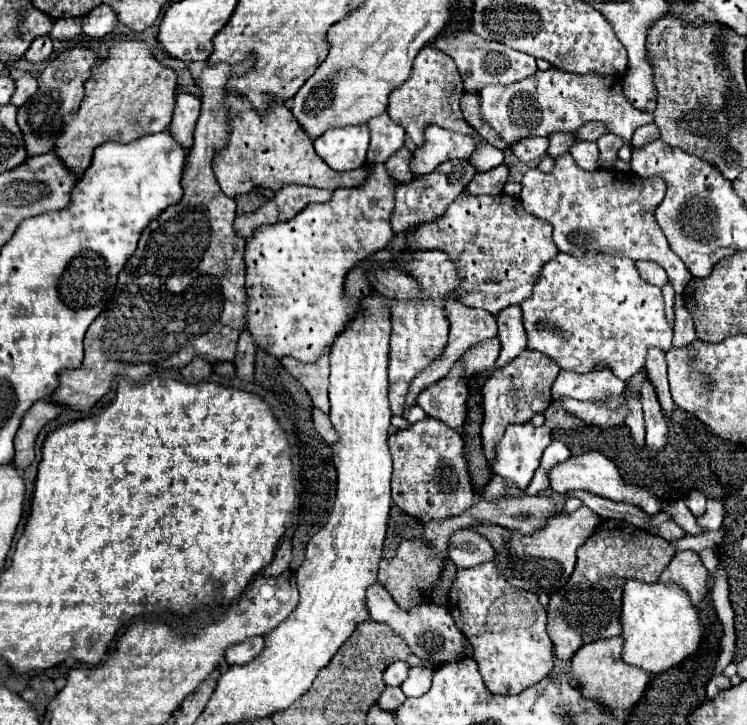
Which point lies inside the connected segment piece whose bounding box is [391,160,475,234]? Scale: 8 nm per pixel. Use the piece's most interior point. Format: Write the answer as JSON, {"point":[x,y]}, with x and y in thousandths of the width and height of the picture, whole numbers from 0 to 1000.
{"point":[569,274]}

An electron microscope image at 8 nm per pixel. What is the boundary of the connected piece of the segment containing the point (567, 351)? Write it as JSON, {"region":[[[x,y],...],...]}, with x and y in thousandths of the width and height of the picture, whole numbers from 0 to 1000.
{"region":[[[748,348],[738,361],[727,367],[724,383],[719,386],[714,406],[696,422],[700,448],[705,455],[708,483],[732,488],[738,497],[746,499],[751,510],[783,516],[794,510],[797,502],[815,499],[821,516],[829,524],[839,527],[847,516],[853,516],[863,505],[863,488],[871,477],[898,483],[901,452],[890,439],[885,397],[858,386],[850,361],[842,356],[823,356],[815,350],[770,356],[764,350]]]}

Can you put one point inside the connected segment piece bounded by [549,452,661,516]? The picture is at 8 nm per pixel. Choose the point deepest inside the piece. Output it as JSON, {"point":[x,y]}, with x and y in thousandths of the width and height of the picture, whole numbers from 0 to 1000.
{"point":[794,651]}

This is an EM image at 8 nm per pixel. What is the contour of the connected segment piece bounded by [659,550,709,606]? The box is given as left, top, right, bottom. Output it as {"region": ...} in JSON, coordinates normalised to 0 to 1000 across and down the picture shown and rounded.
{"region":[[[906,761],[896,781],[885,789],[885,797],[882,803],[888,806],[906,806],[912,808],[922,825],[925,825],[925,833],[928,836],[936,836],[936,830],[944,825],[946,819],[946,786],[944,781],[938,778],[933,761]]]}

